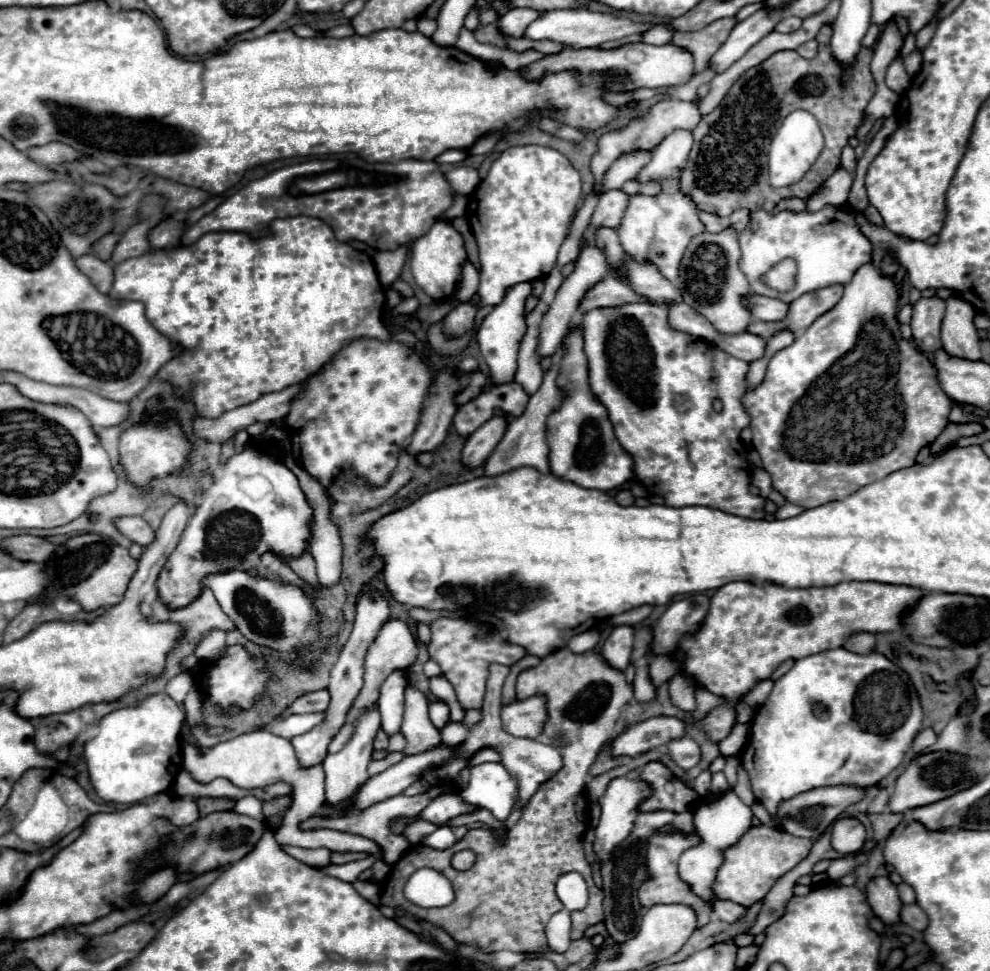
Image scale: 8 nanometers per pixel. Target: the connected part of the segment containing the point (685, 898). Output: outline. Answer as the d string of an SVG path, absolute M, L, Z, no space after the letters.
M673 833L673 835L653 835L649 839L647 845L647 865L649 865L649 873L653 873L653 881L645 881L645 885L641 885L641 903L645 907L651 907L655 903L685 903L685 905L693 905L693 909L697 909L697 919L699 919L699 927L703 927L705 923L709 923L711 915L701 915L701 899L697 895L691 893L689 885L685 885L679 877L677 877L677 859L679 855L689 847L695 845L697 837L691 833L687 837Z

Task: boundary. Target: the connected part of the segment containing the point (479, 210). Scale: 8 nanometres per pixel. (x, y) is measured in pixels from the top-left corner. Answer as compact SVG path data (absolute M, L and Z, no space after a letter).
M539 145L509 147L493 161L489 175L469 199L467 219L479 245L481 285L477 303L459 303L445 319L445 331L461 337L473 327L481 307L499 305L507 287L543 279L555 265L577 205L581 201L581 177L555 149Z

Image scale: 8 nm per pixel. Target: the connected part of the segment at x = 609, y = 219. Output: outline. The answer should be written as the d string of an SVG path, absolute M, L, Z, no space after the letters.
M605 191L595 207L591 223L583 235L583 245L595 245L595 233L601 227L617 227L625 215L629 195L623 191Z

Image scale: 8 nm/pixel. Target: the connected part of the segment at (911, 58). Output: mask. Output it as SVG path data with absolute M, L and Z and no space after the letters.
M913 51L911 55L907 55L907 57L905 57L905 67L907 67L907 73L909 73L911 77L917 75L919 69L921 69L921 53Z

